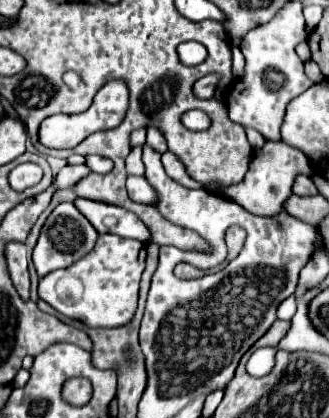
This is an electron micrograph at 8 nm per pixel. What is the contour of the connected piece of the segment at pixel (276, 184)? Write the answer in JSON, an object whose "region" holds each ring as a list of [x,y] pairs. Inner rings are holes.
{"region":[[[267,140],[265,146],[251,160],[249,172],[245,174],[243,182],[237,186],[229,186],[229,190],[219,190],[219,192],[233,198],[233,202],[237,200],[245,210],[253,214],[271,216],[271,214],[283,212],[281,204],[291,196],[291,186],[297,174],[309,174],[309,176],[313,174],[313,166],[309,158],[299,148],[293,148],[283,140],[277,140],[277,142]]]}

